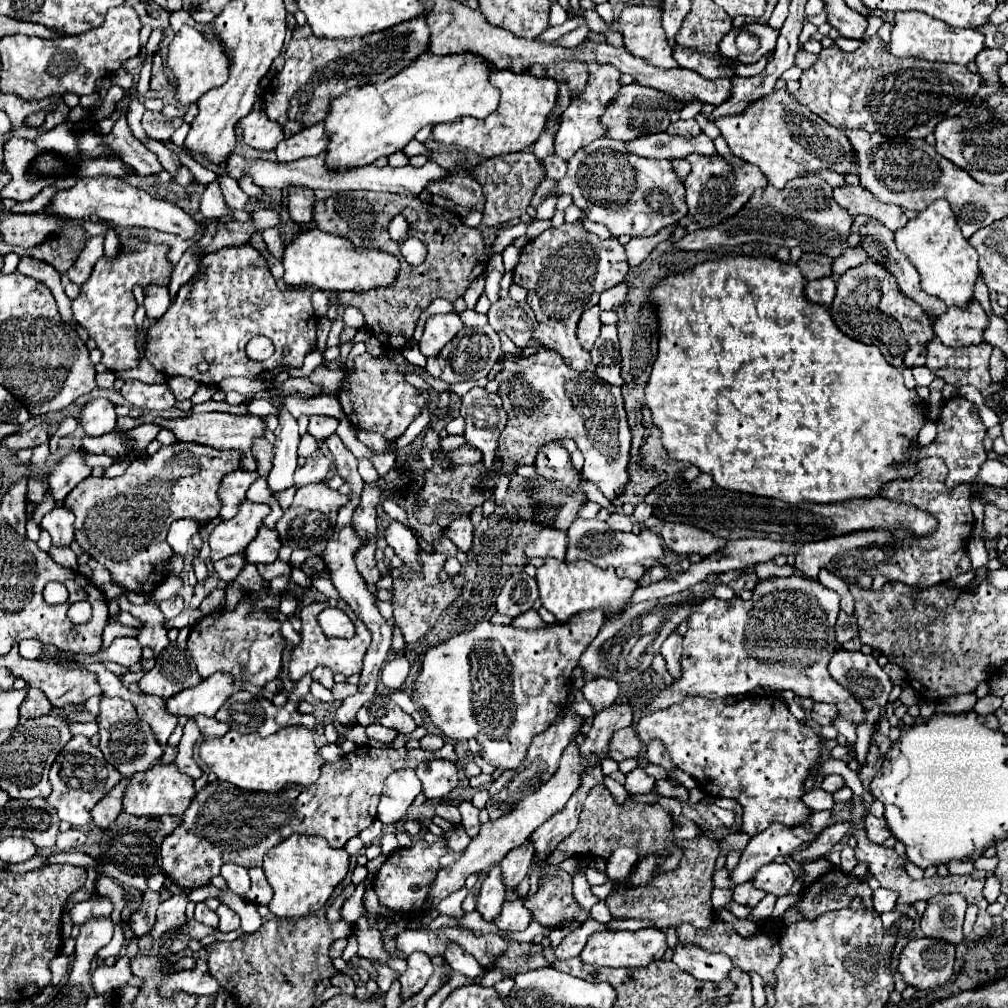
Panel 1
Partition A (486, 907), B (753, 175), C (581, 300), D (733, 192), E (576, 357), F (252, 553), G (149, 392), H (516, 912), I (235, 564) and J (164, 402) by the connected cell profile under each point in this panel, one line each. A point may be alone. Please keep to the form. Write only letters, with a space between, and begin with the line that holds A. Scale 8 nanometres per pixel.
A
B D
C E
F
G J
H
I

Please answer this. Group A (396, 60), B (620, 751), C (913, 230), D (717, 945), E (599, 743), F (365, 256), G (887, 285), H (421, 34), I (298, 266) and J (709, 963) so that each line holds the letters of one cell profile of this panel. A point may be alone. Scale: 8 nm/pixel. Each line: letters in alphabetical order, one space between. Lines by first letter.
A H
B
C
D
E
F I
G
J

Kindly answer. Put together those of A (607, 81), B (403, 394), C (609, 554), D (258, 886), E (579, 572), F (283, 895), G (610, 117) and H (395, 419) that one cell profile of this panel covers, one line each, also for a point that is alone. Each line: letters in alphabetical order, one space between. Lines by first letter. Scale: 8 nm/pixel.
A
B H
C
D
E
F
G

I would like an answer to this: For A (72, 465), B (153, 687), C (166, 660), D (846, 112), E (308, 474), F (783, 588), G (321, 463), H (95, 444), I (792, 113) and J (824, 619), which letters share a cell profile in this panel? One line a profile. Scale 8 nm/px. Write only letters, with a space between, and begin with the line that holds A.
A
B C
D
E G
F J
H
I

